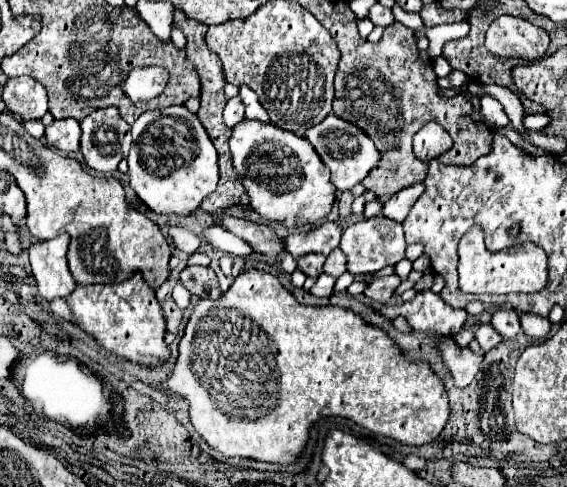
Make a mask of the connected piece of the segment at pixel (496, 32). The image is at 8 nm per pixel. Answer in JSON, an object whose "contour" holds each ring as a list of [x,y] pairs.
{"contour":[[[499,16],[487,30],[485,46],[497,56],[517,56],[535,62],[545,54],[549,34],[529,20],[517,16]]]}

